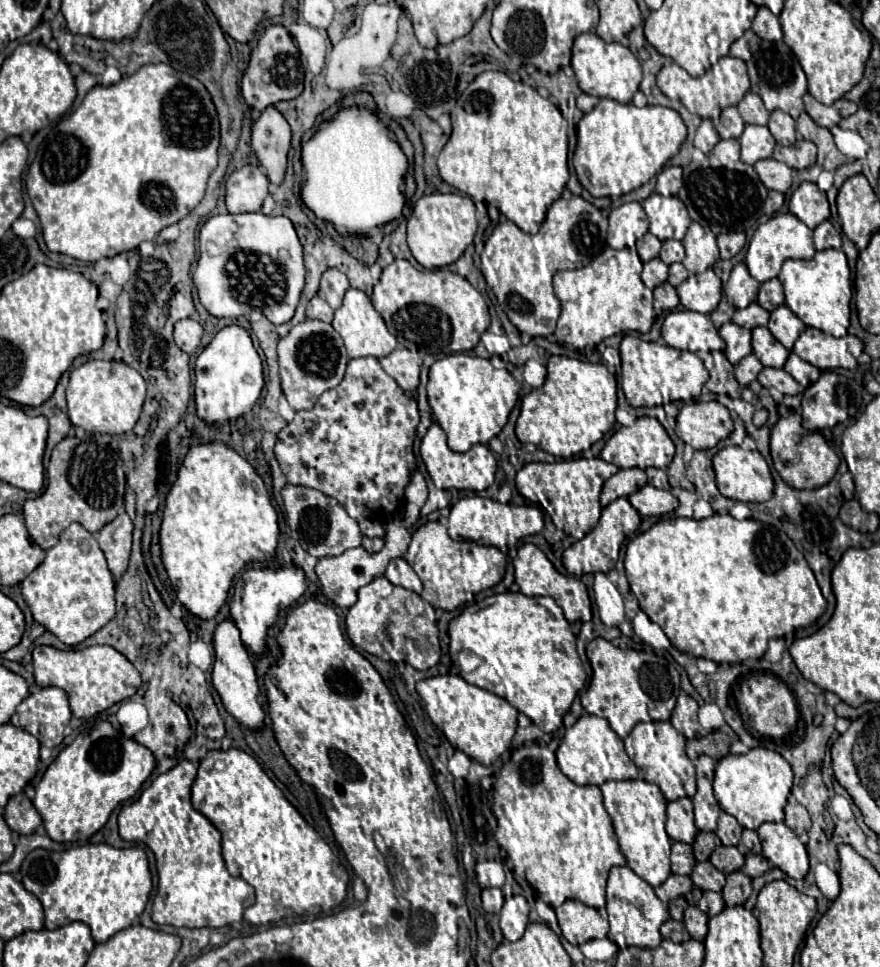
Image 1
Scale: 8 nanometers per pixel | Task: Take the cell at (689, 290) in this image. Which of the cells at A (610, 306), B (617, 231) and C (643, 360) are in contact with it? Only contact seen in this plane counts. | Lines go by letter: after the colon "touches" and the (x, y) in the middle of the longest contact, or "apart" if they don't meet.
A: apart
B: apart
C: apart

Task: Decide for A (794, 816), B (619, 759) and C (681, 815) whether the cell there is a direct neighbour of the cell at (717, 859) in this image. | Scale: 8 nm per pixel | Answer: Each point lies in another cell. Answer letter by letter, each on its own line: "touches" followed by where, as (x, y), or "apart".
A: apart
B: apart
C: apart

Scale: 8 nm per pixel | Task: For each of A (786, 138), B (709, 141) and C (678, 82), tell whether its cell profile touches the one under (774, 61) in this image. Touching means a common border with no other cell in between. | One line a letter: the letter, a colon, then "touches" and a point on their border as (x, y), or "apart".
A: touches (785, 112)
B: apart
C: touches (748, 76)

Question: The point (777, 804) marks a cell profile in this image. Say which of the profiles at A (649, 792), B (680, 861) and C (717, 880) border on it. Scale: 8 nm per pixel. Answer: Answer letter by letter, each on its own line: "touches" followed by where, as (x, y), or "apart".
A: apart
B: apart
C: apart

